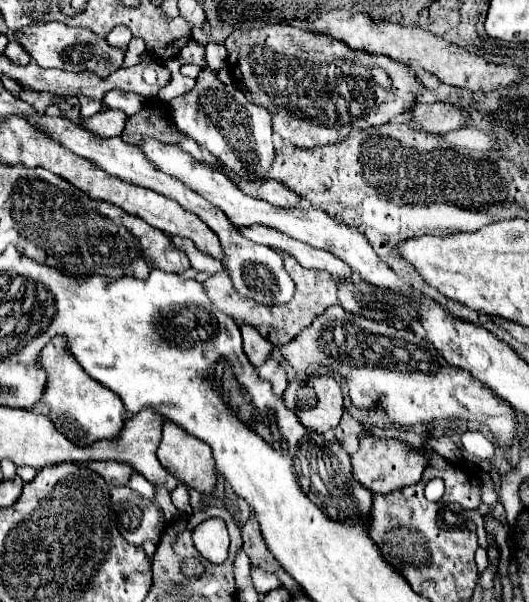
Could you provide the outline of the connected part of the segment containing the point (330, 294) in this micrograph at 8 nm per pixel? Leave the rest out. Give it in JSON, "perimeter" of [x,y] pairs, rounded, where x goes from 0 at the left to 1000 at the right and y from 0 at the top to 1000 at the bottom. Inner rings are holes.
{"perimeter":[[[539,425],[535,432],[539,432],[539,449],[546,452],[546,458],[561,472],[558,495],[543,508],[512,508],[512,512],[505,512],[505,508],[490,508],[486,502],[474,502],[471,495],[452,495],[452,488],[444,488],[444,478],[437,475],[437,462],[429,462],[425,449],[406,455],[406,462],[391,462],[384,468],[388,488],[395,492],[395,498],[418,518],[437,525],[444,535],[474,538],[501,565],[516,568],[520,575],[543,571],[573,545],[580,545],[603,522],[611,522],[622,508],[637,505],[637,475],[633,475],[633,465],[629,465],[629,458],[622,452],[614,452],[614,449],[580,449],[554,425]]]}

